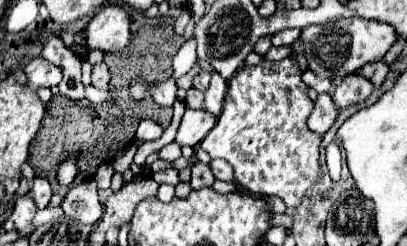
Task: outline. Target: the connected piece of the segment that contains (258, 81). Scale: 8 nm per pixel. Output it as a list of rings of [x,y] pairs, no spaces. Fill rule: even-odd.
[[[284,58],[280,62],[262,60],[256,66],[244,66],[240,68],[230,84],[228,94],[224,98],[224,108],[220,118],[216,120],[216,126],[212,132],[200,142],[200,148],[204,148],[210,158],[224,158],[232,164],[236,182],[246,188],[250,194],[256,196],[278,196],[284,200],[288,208],[298,206],[304,198],[304,192],[318,182],[320,176],[320,136],[310,132],[306,126],[306,118],[314,108],[314,102],[306,96],[308,86],[300,78],[302,70],[298,68],[294,58]]]

